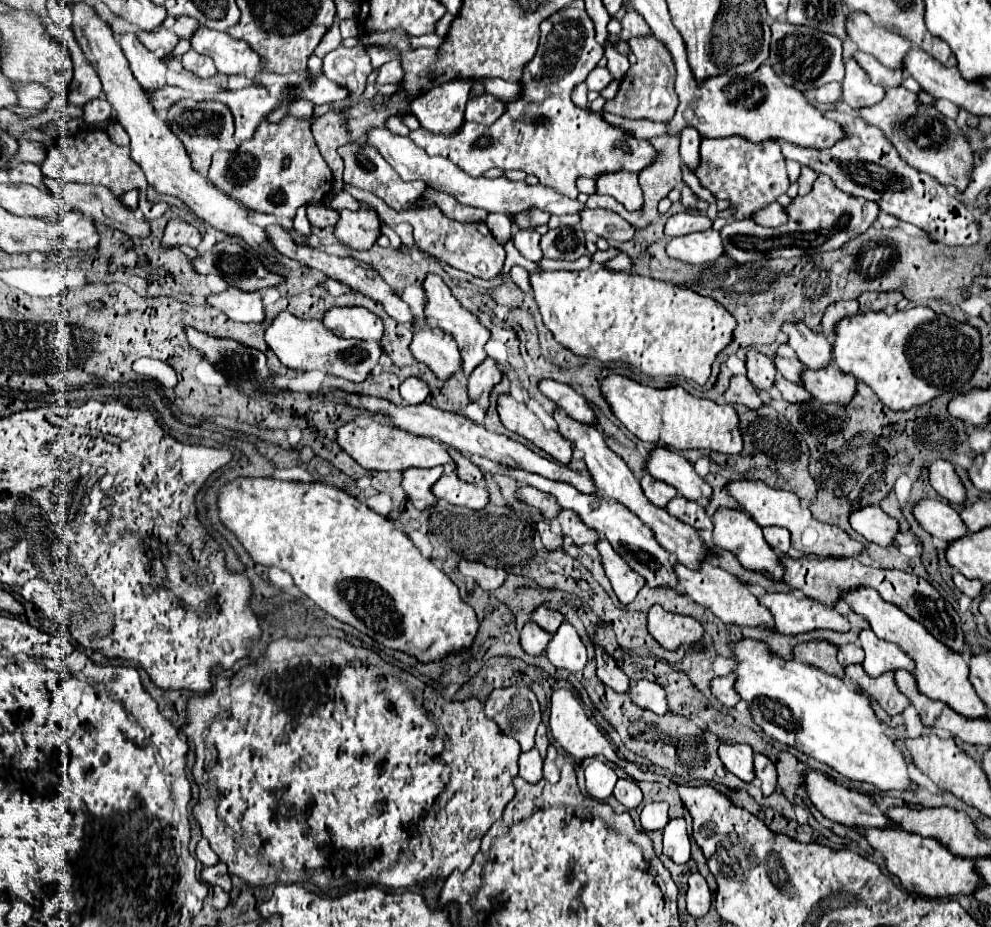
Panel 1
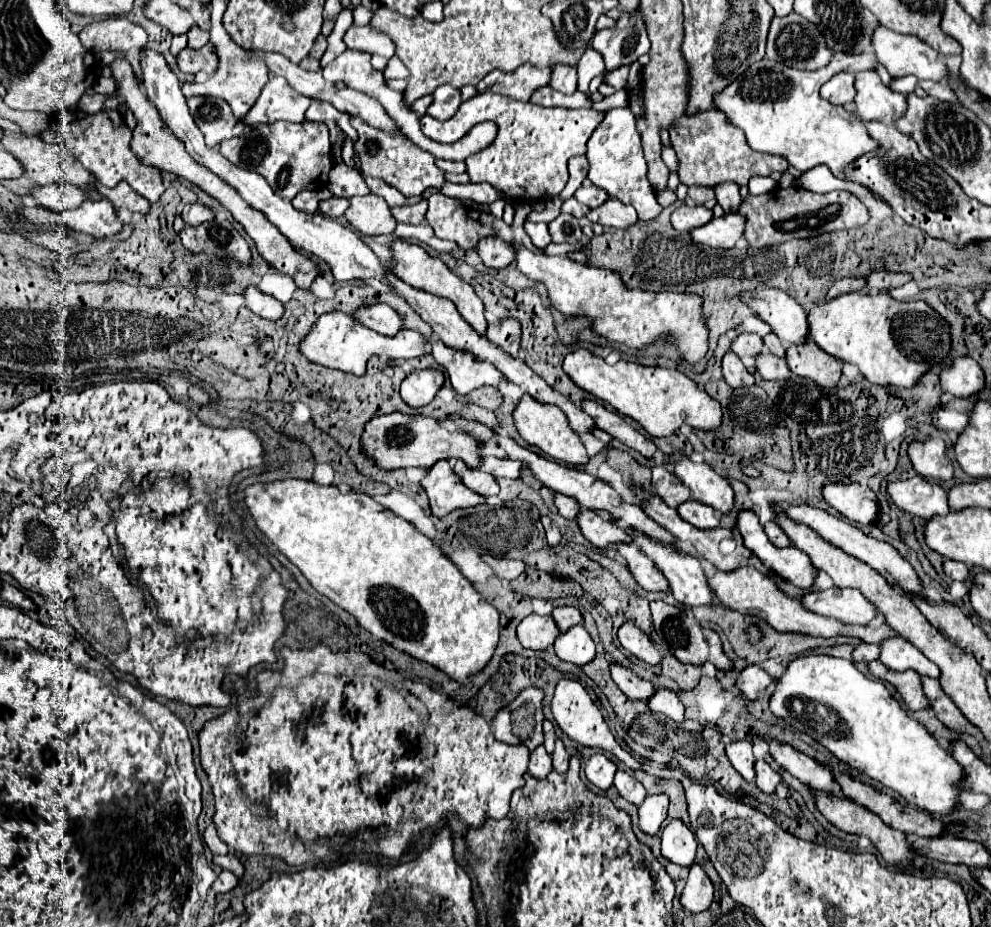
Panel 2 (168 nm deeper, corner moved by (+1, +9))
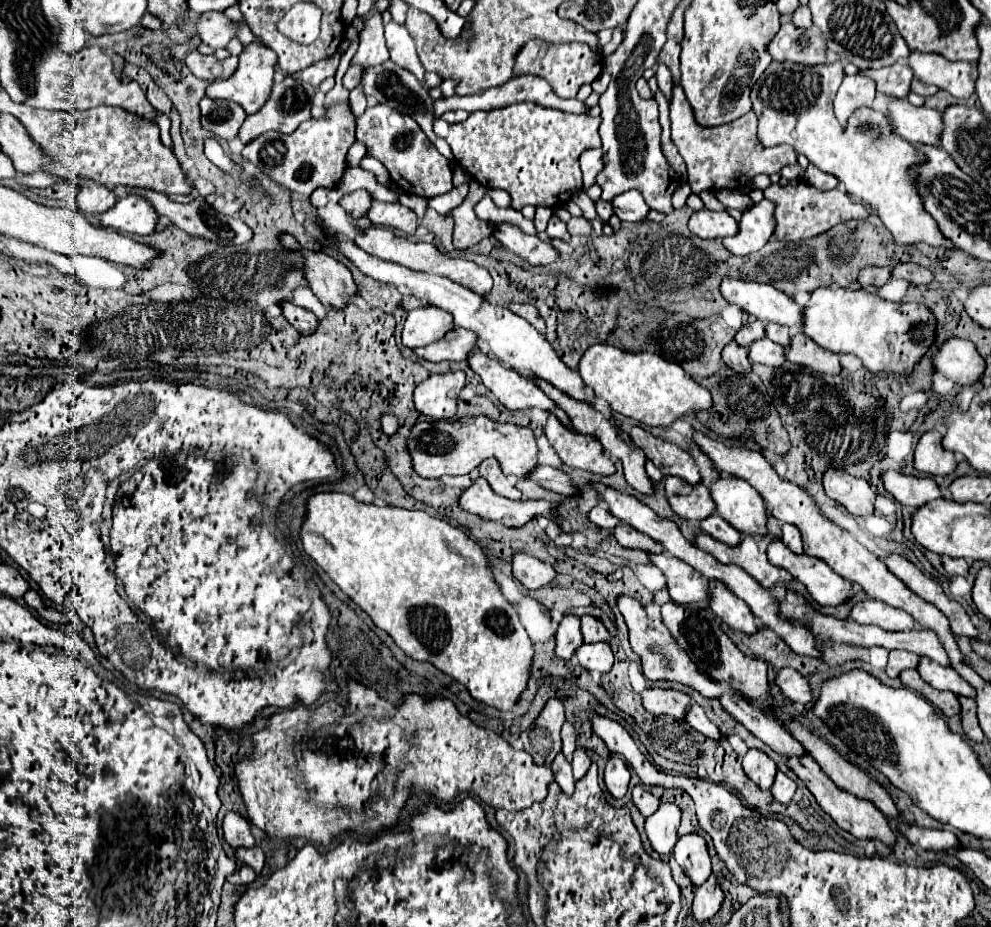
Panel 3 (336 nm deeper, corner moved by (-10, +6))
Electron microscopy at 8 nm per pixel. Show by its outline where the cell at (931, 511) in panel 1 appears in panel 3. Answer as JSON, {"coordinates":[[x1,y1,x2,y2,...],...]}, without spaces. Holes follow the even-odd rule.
{"coordinates":[[895,470,885,472,881,478,885,482,887,492,891,492,893,498,903,506,921,508,921,506,925,506,925,504,943,496,939,486,931,478,905,476,905,474,895,472]]}

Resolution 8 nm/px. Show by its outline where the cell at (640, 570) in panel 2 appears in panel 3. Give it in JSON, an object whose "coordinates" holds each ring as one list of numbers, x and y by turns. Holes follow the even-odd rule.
{"coordinates":[[665,552,649,554,649,560,667,578,667,588,677,604,689,604,705,600,705,578,679,558,669,558]]}

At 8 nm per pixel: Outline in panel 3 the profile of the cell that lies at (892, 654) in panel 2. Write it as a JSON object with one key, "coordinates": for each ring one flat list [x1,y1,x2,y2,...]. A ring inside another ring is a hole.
{"coordinates":[[921,656,915,670,917,670,919,676,921,676,927,684,931,684,933,688,951,690,953,694,969,696,969,698,975,696,973,686,971,686,967,680,963,680,963,678,961,678,953,668,949,668,949,666,941,666,941,664,937,664,937,662]]}

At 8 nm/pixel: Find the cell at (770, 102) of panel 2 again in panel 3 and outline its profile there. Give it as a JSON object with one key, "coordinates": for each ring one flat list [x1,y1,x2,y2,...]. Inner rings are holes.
{"coordinates":[[771,62,751,88,753,112,759,118,759,142,763,146,789,144,797,154,807,156,819,170,839,178,839,182,851,190,851,196,877,212,885,228,893,234,895,244,925,242,929,246,953,248,953,244,937,232,933,218,925,212,915,192,915,178,909,166,921,162,923,156,907,140,889,132,885,114,861,108,851,114,845,128,837,122,833,114,833,96,843,78,845,72,841,62,811,68,793,62]]}

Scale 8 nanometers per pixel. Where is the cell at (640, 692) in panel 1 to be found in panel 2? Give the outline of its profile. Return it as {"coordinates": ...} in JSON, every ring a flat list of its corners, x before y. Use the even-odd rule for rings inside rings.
{"coordinates":[[660,689,648,703,648,707,652,711,658,711,658,713,664,713,666,717,674,719,674,721,684,721,684,705,682,701,678,699,678,695,674,691,668,691,668,689]]}

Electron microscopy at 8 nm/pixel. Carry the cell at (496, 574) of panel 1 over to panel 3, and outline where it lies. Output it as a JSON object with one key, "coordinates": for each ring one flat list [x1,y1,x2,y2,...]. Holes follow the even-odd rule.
{"coordinates":[[515,554,511,558,511,564,513,564,513,576,529,590,547,586,555,578,555,570,551,564,545,564,527,554]]}

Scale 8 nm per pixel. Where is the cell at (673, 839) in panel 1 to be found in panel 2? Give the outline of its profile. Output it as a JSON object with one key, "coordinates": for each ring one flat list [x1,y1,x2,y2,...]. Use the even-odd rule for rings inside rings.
{"coordinates":[[672,819,662,829,662,857,680,865,690,867,696,859,696,837,694,833,680,821]]}

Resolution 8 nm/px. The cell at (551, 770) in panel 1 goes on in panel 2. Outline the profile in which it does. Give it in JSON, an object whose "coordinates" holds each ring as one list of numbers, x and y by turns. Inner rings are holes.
{"coordinates":[[556,739,556,749,554,749,554,753,552,753,552,759,554,759,554,771,558,771,558,773,566,773,566,771,568,771,570,755,566,753,564,743,562,743,560,739]]}

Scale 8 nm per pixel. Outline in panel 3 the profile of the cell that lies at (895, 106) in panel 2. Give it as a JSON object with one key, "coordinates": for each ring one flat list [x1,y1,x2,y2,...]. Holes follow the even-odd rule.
{"coordinates":[[887,98,887,120,889,126,893,130,893,134,905,138,911,144,937,144,937,132,941,132,941,112,935,108,927,108,927,106,913,106,903,98]]}

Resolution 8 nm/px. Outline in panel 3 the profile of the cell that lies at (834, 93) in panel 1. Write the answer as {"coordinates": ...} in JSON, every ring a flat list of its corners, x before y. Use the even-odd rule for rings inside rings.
{"coordinates":[[845,76,843,84,837,90,837,96,833,100,835,116,839,122,847,122,847,118,863,106,871,106,875,98,875,84,867,76]]}

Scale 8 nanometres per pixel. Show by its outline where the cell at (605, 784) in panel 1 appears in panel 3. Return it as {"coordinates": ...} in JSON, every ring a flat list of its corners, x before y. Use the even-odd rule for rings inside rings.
{"coordinates":[[611,756,605,766,605,786,609,794,613,798,623,798,629,788,629,780,631,780,631,774,629,774,627,764,621,758]]}

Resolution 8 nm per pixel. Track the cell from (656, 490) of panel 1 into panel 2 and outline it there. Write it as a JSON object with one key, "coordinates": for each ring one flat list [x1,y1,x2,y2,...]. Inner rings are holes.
{"coordinates":[[664,467,652,469,652,489,672,509,678,509,682,501,690,499,690,489,686,489,686,485,682,485,682,481]]}

